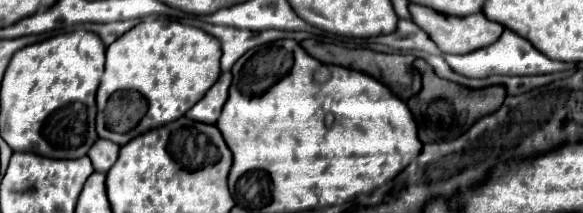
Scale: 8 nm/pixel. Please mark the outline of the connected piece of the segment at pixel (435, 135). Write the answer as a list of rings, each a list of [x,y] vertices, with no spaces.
[[[424,59],[416,61],[416,69],[422,73],[422,91],[412,99],[408,99],[408,109],[416,119],[418,137],[422,143],[456,139],[480,117],[498,111],[506,99],[506,87],[502,85],[492,85],[486,89],[466,89],[462,85],[456,85],[448,79],[438,77]]]

